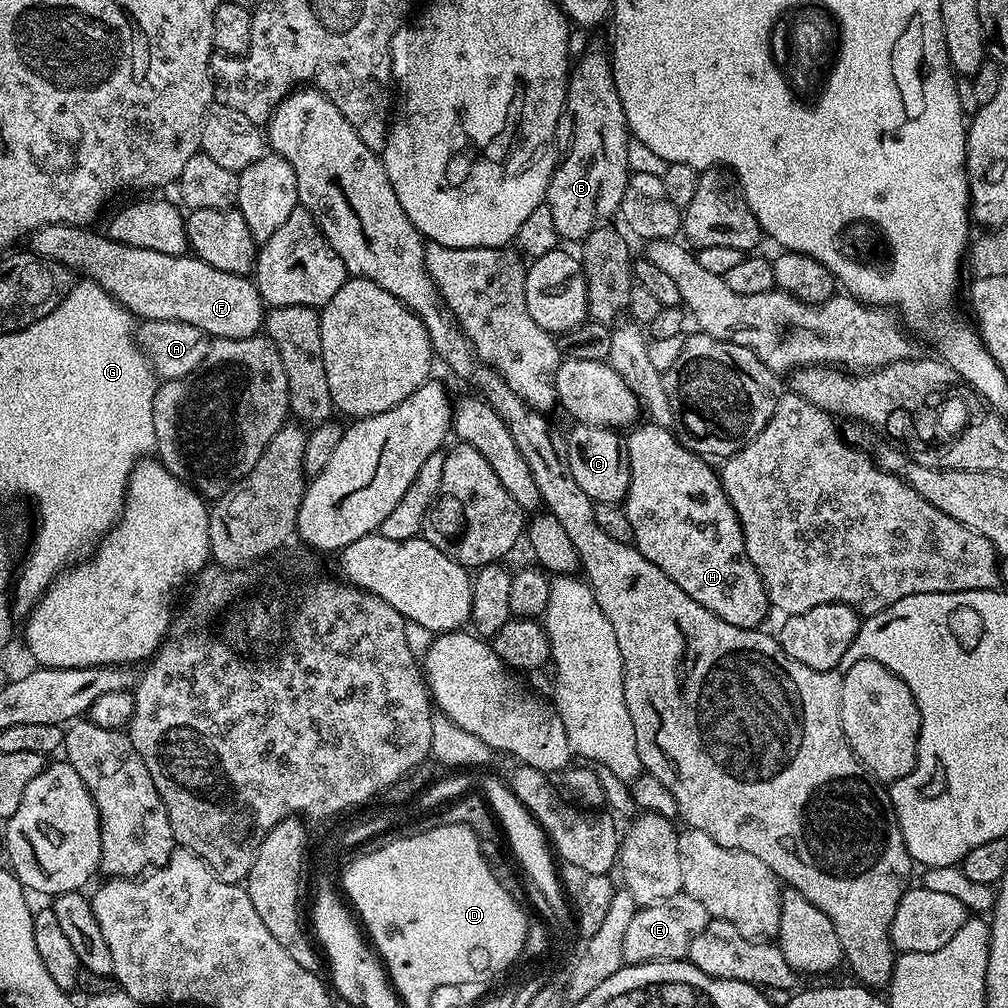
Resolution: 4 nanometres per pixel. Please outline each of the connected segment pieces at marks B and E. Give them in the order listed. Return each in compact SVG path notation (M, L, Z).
M588 52L580 61L575 61L574 67L571 69L568 78L568 93L566 94L566 102L562 114L558 118L558 126L556 127L556 165L552 171L552 177L548 183L548 194L546 203L550 214L554 218L554 230L558 230L561 241L576 240L576 242L583 242L590 233L596 228L601 227L612 215L616 216L621 211L621 204L623 202L623 192L626 190L627 182L629 180L630 169L628 166L628 141L630 133L628 131L628 123L626 122L626 114L622 110L622 102L618 98L618 90L614 86L614 78L612 77L612 61L609 53L604 52Z
M683 894L654 906L637 907L634 918L630 918L630 926L626 926L626 934L622 938L624 964L646 964L649 960L685 959L690 942L694 940L694 934L704 929L709 919L706 906L702 906L698 898L690 898Z

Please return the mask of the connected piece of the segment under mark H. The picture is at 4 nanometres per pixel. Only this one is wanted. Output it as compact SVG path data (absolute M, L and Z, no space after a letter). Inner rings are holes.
M640 422L627 433L626 455L630 462L630 488L623 502L626 518L634 526L632 544L662 574L666 574L683 592L690 594L694 602L706 606L718 618L730 622L730 626L759 629L764 615L770 612L766 586L746 554L746 542L738 514L720 481L720 473L703 456L697 456L678 439L672 428L660 424Z

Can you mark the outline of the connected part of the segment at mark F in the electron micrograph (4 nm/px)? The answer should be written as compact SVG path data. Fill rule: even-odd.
M43 224L38 230L29 232L26 237L27 251L35 256L45 256L48 260L57 260L75 270L81 277L94 281L102 290L111 294L127 312L141 321L173 320L186 322L190 326L198 326L209 338L217 340L241 340L247 336L257 335L261 331L266 305L260 291L248 276L226 274L226 270L214 270L197 256L185 254L158 254L158 250L142 250L136 246L126 246L111 240L107 234L100 236L88 226L74 224Z

